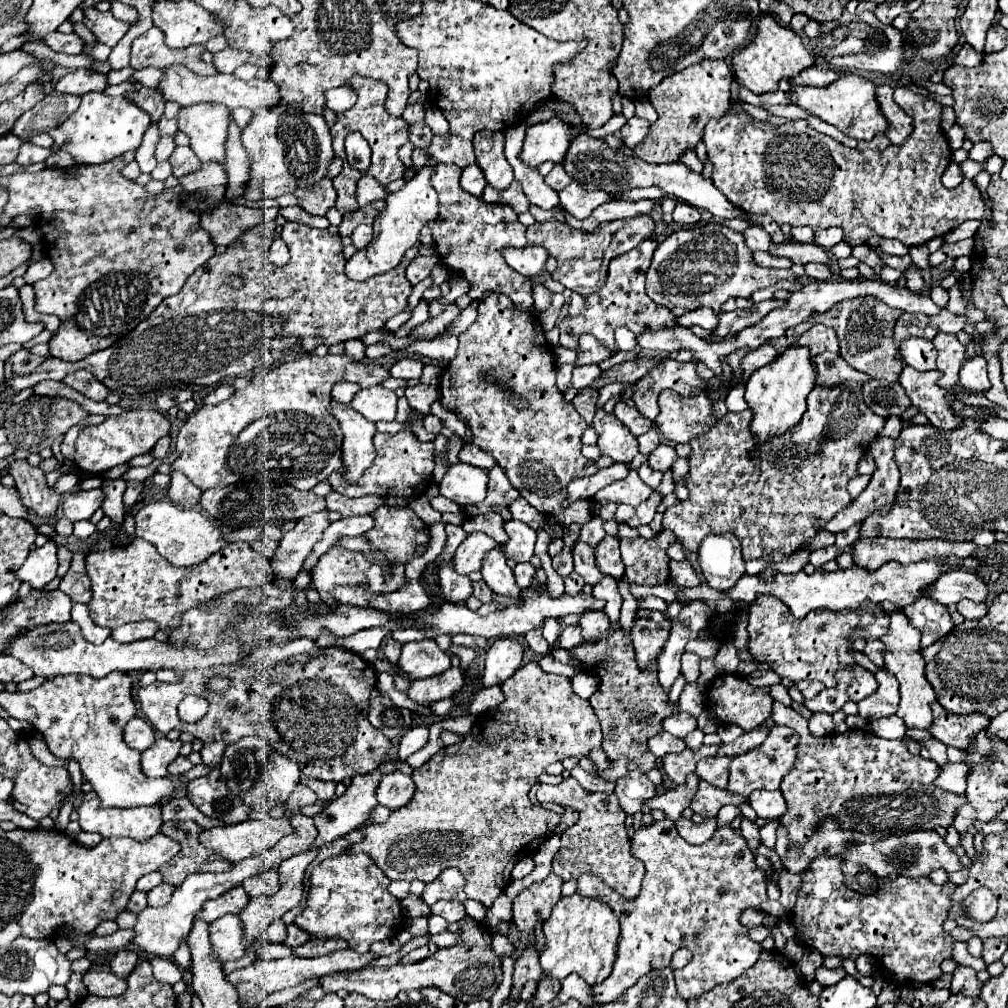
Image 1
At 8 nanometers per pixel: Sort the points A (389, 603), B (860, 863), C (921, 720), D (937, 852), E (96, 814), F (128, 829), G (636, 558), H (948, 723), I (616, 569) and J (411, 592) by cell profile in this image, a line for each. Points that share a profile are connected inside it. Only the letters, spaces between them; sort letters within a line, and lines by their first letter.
A J
B D
C
E F
G
H
I

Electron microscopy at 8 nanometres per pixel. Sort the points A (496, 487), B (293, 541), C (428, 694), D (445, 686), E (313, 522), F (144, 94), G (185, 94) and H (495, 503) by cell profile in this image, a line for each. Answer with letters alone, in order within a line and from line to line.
A H
B E
C D
F
G

